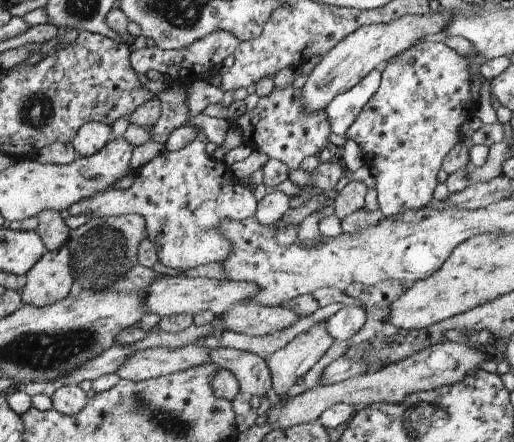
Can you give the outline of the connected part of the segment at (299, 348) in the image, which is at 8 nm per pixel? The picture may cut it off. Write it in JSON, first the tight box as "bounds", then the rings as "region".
{"bounds":[266,322,334,401],"region":[[[326,322],[316,323],[310,330],[300,332],[295,338],[266,357],[272,378],[272,388],[285,401],[285,394],[297,378],[305,376],[333,344],[334,338],[326,329]]]}

